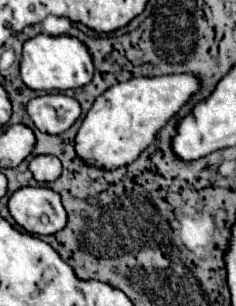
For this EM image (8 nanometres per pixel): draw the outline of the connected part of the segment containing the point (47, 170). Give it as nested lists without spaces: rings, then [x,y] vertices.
[[[35,156],[29,170],[37,182],[53,182],[61,174],[61,162],[55,156]]]

